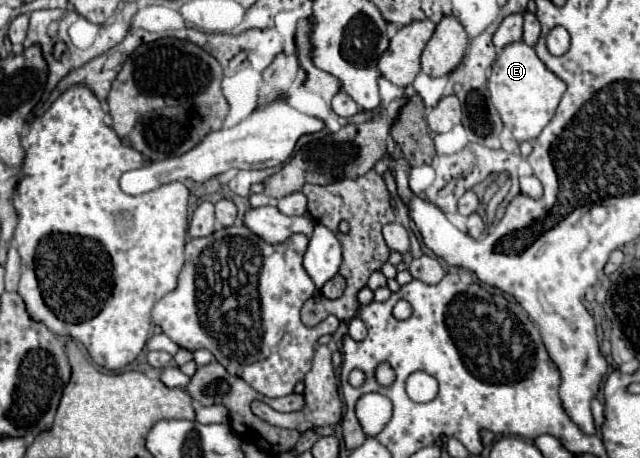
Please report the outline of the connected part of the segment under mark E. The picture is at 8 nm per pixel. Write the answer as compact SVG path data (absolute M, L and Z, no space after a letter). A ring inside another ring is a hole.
M518 41L502 49L500 57L492 67L488 89L490 89L494 107L498 109L504 121L504 127L512 131L518 143L524 143L524 141L536 139L538 133L550 123L566 91L566 85L552 71L546 69L546 65L538 59L532 47L528 47L524 41Z

